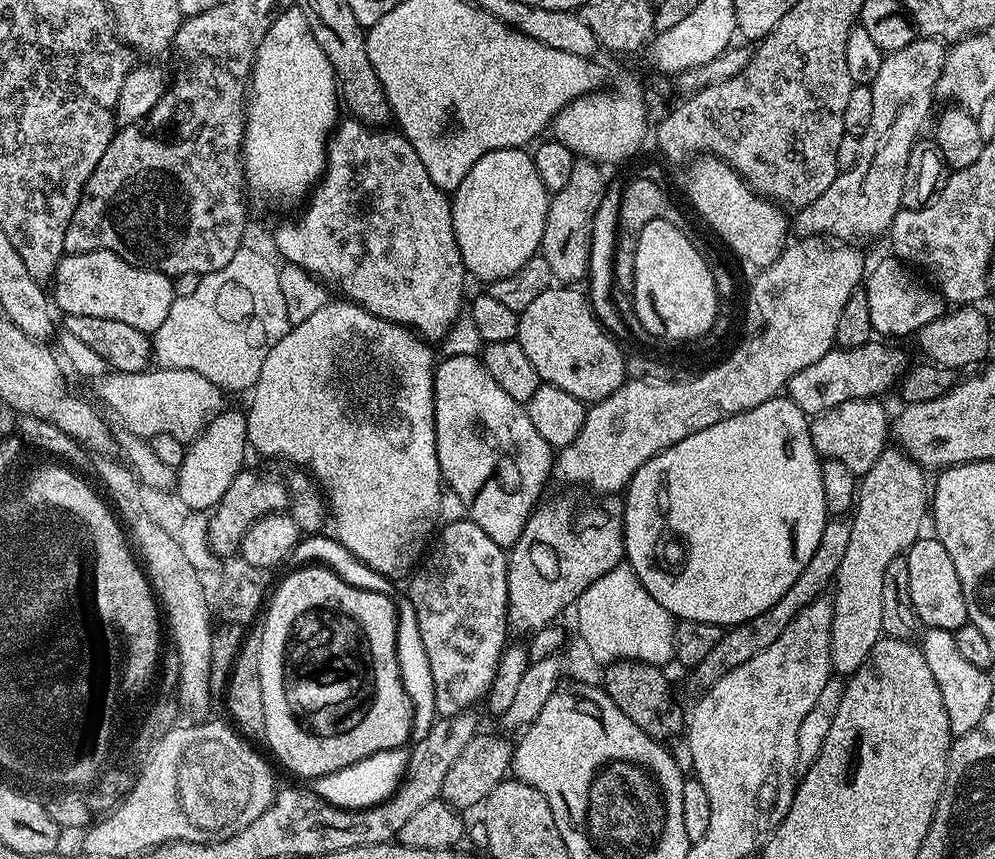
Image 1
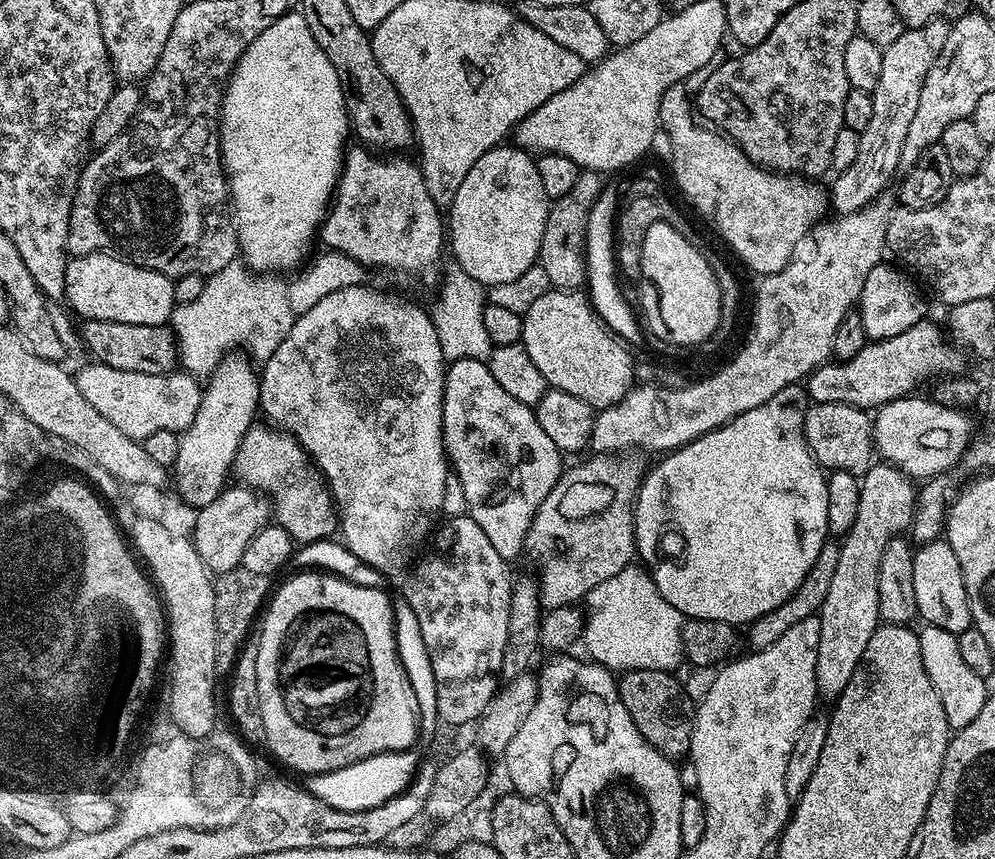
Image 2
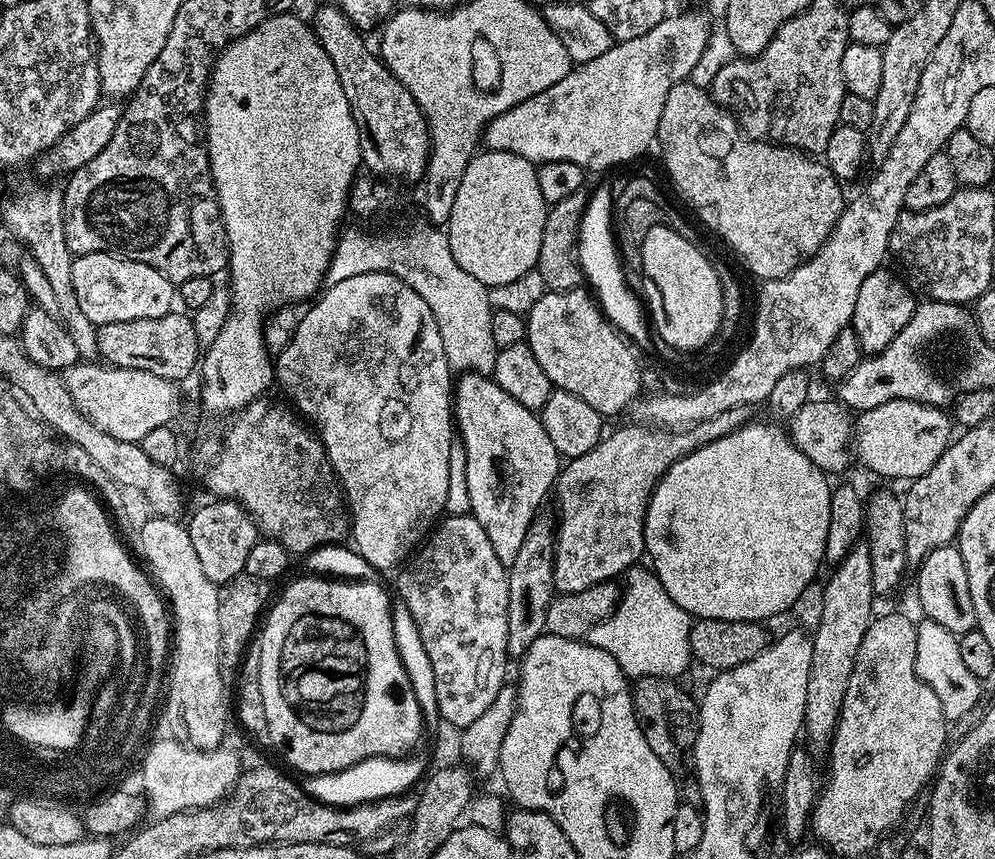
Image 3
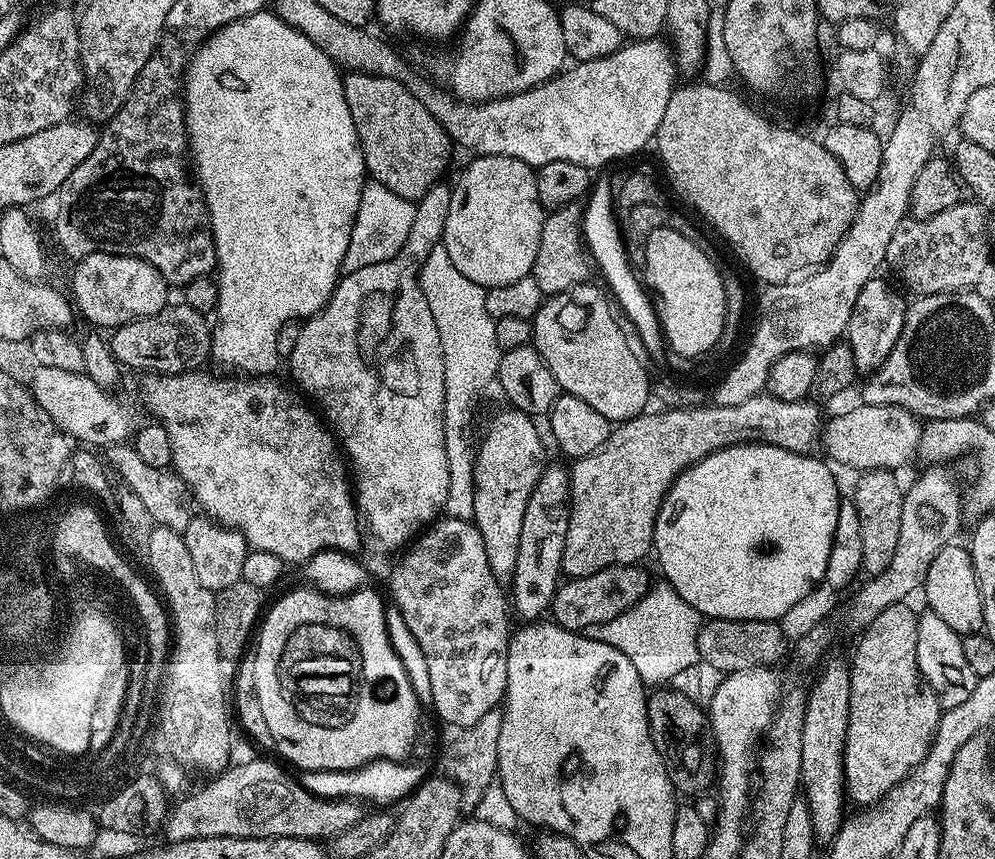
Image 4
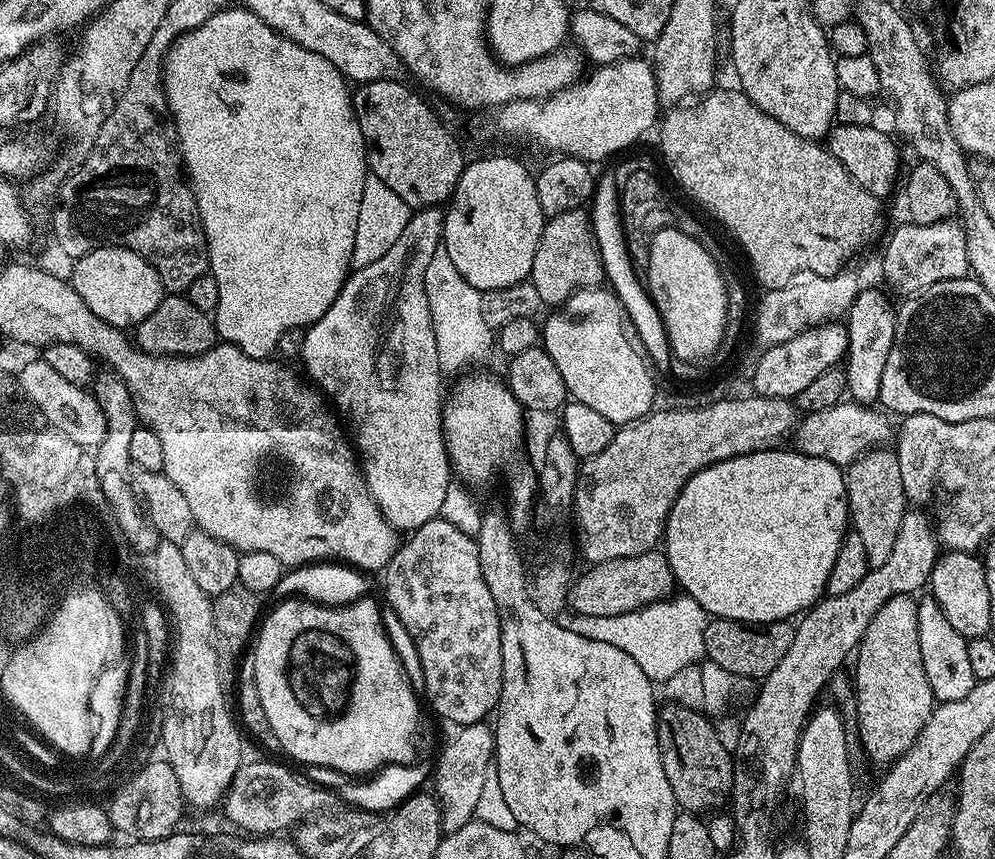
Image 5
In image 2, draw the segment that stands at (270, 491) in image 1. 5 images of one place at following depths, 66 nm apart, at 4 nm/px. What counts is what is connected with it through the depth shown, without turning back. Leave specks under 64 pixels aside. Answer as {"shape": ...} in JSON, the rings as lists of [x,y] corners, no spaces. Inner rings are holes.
{"shape":[[[226,486],[206,506],[195,513],[196,521],[192,524],[190,539],[209,573],[219,574],[240,567],[242,554],[250,546],[250,538],[258,534],[273,519],[274,513],[267,496],[243,486]]]}

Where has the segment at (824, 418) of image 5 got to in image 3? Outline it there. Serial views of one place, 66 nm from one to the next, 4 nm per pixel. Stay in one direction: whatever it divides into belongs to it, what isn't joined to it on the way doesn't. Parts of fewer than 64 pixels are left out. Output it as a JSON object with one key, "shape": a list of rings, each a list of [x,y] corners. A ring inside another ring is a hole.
{"shape":[[[913,400],[882,402],[882,406],[874,406],[874,410],[866,410],[855,417],[854,456],[880,476],[911,482],[926,474],[926,470],[942,458],[953,439],[952,428],[954,424],[949,413],[929,404]]]}

